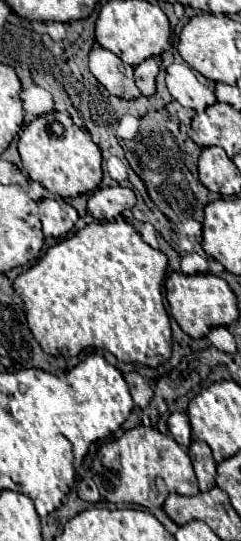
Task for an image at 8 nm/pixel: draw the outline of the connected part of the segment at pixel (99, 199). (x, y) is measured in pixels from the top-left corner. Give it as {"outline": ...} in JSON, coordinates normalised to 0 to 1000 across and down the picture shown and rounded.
{"outline":[[[485,342],[485,346],[402,349],[378,360],[378,368],[361,375],[361,386],[411,409],[469,409],[519,386],[552,386],[560,372],[568,372],[560,357],[535,346],[494,346]]]}

